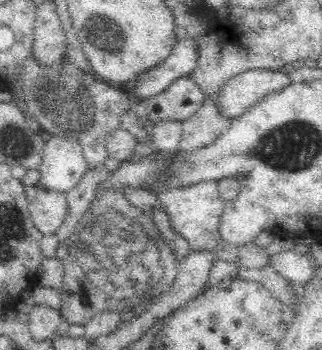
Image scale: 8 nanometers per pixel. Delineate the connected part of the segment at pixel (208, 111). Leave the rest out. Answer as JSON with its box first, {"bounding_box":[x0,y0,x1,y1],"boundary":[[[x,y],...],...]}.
{"bounding_box":[180,97,231,152],"boundary":[[[205,97],[200,107],[182,121],[180,152],[191,152],[210,145],[228,129],[231,118],[224,116],[216,104],[216,97]]]}

